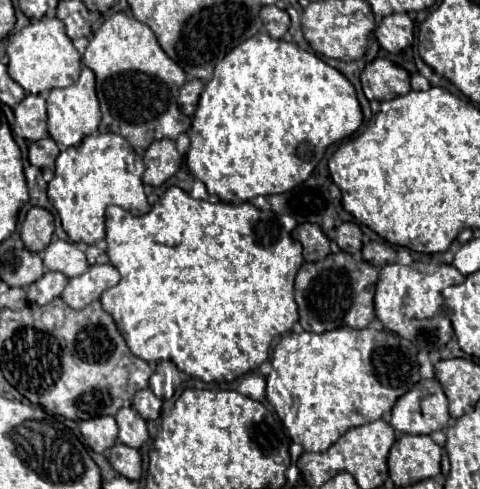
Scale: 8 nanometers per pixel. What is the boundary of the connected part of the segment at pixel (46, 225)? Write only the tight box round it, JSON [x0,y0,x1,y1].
[20,208,54,252]

